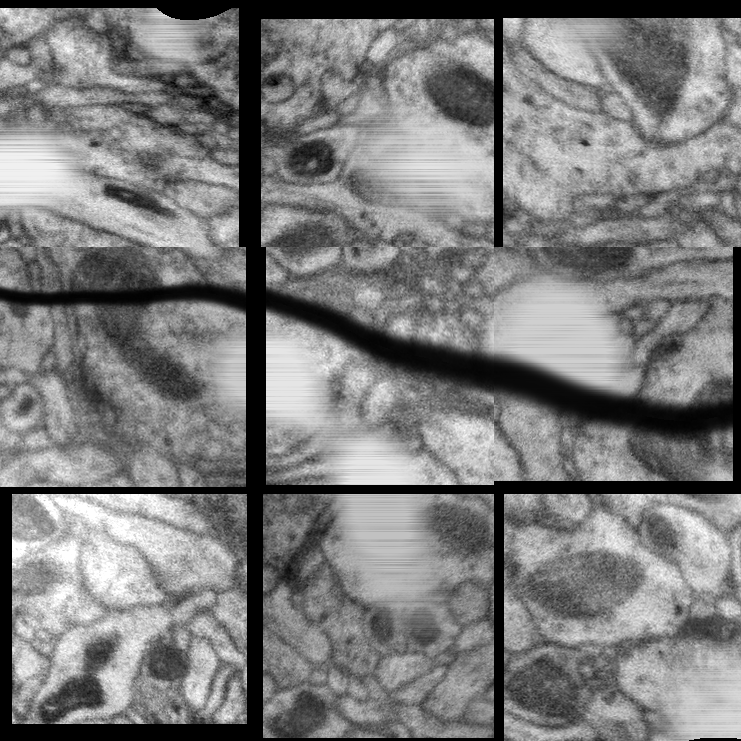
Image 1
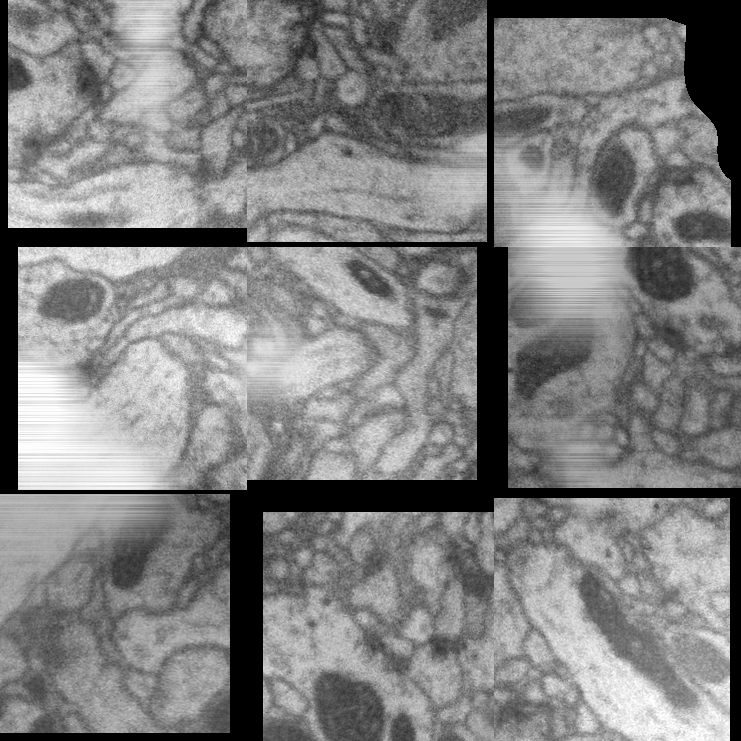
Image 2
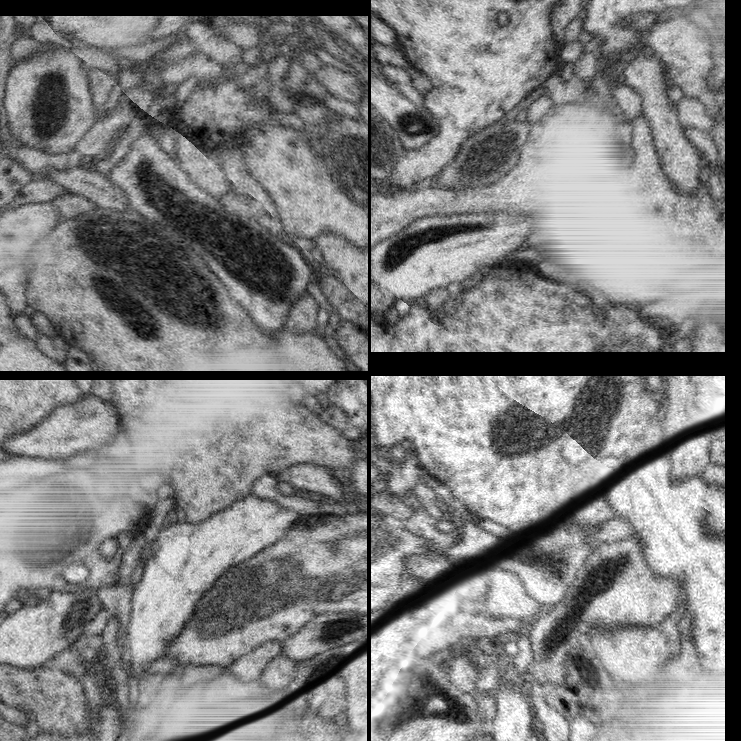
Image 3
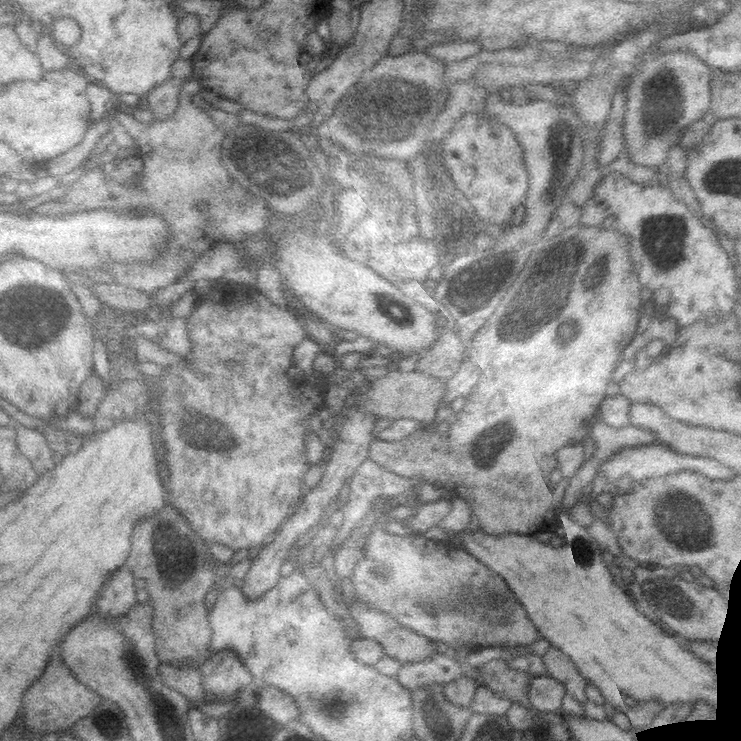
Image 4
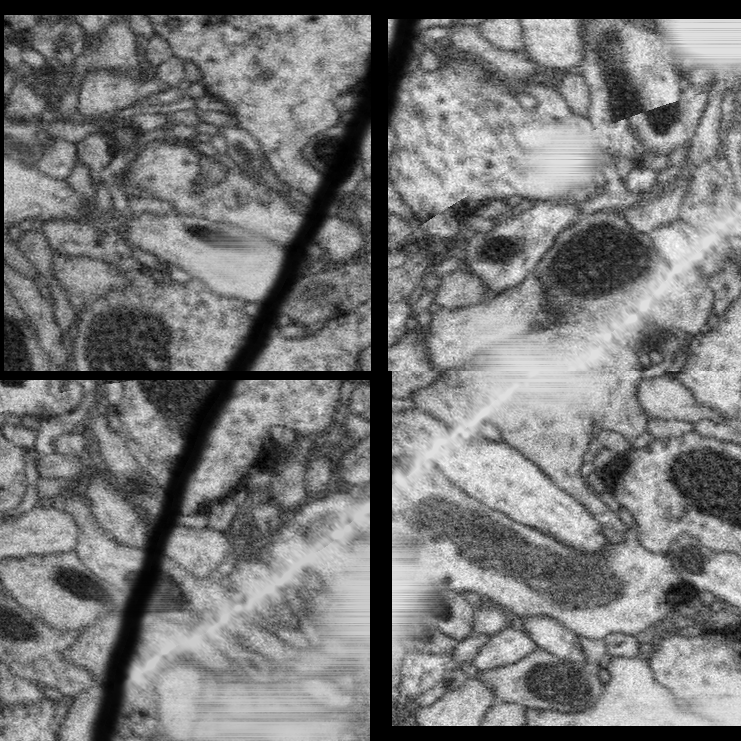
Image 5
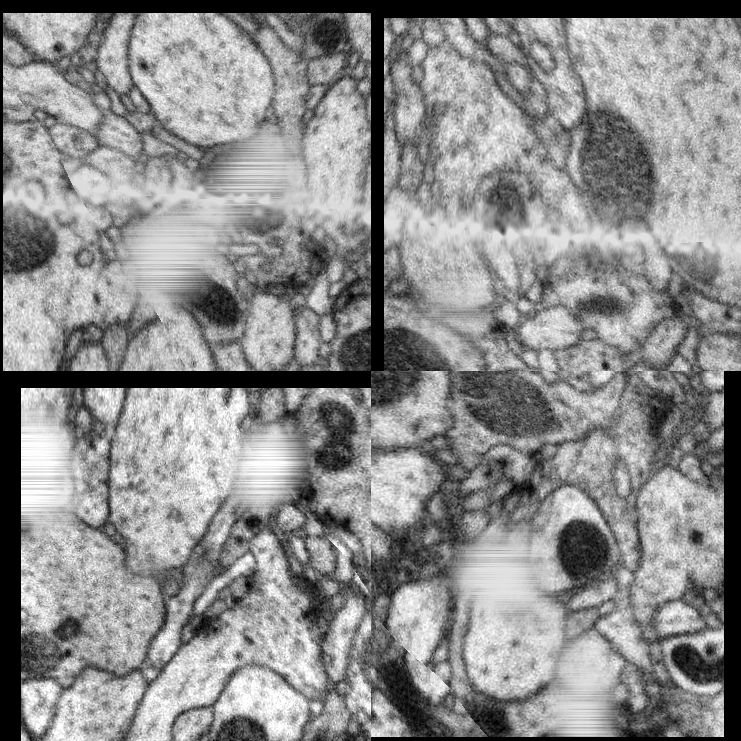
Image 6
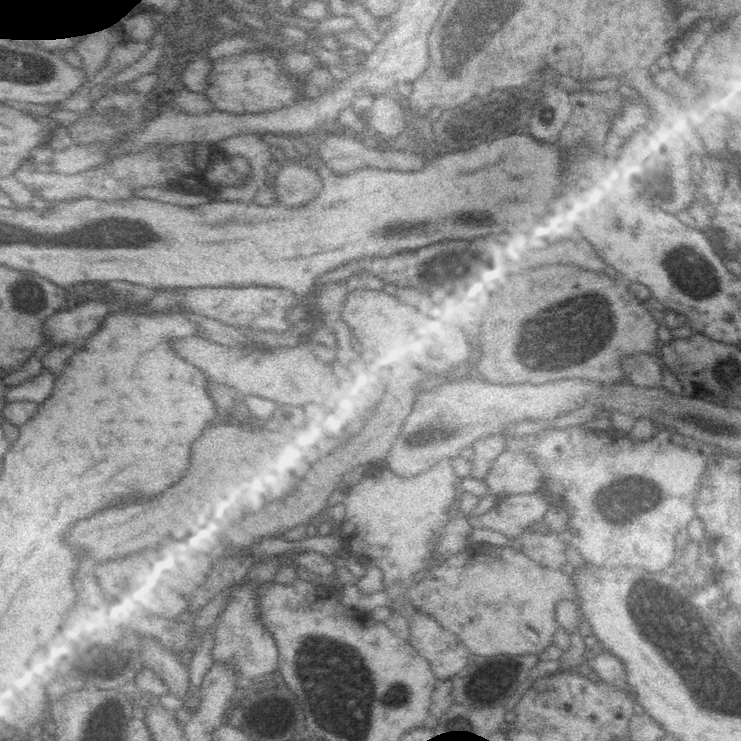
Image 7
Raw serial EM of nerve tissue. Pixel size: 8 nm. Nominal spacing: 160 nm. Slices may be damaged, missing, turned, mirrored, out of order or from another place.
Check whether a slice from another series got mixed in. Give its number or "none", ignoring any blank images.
6

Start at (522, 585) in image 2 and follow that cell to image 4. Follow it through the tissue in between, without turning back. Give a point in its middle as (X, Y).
(570, 596)

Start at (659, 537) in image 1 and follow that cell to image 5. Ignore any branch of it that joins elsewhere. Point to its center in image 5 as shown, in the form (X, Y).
(725, 575)

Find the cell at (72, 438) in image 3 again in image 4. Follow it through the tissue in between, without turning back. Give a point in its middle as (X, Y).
(739, 453)

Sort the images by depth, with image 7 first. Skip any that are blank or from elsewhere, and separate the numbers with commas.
7, 2, 4, 3, 5, 1

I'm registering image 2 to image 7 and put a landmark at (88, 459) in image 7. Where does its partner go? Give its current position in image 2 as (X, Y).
(124, 433)

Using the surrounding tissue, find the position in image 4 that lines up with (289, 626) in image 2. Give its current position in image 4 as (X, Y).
(267, 622)

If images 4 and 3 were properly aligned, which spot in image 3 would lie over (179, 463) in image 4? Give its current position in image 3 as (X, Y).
(561, 449)

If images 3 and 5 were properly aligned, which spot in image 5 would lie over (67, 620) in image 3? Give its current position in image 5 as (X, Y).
(723, 584)

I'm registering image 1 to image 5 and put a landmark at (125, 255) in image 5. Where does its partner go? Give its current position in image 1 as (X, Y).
(107, 231)

